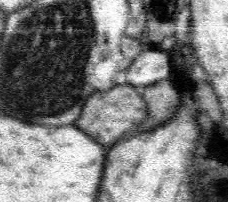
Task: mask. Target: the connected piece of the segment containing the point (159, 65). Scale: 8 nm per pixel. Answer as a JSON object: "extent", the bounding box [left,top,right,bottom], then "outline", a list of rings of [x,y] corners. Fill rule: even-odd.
{"extent":[121,46,171,86],"outline":[[[146,46],[144,51],[122,73],[121,79],[129,85],[147,86],[155,83],[167,83],[171,74],[170,57],[167,51],[156,46]]]}

